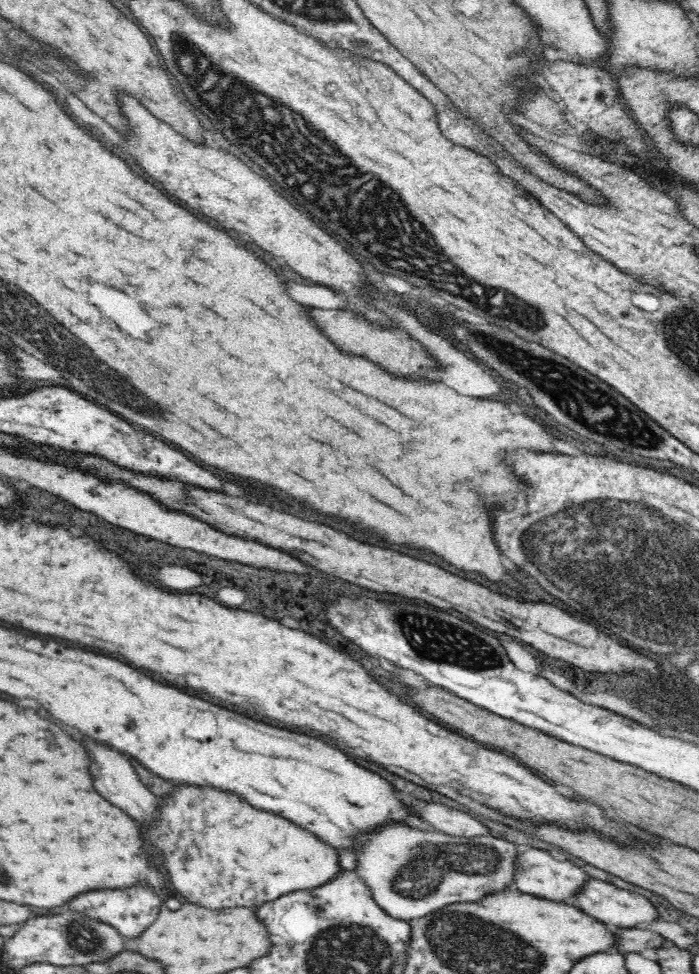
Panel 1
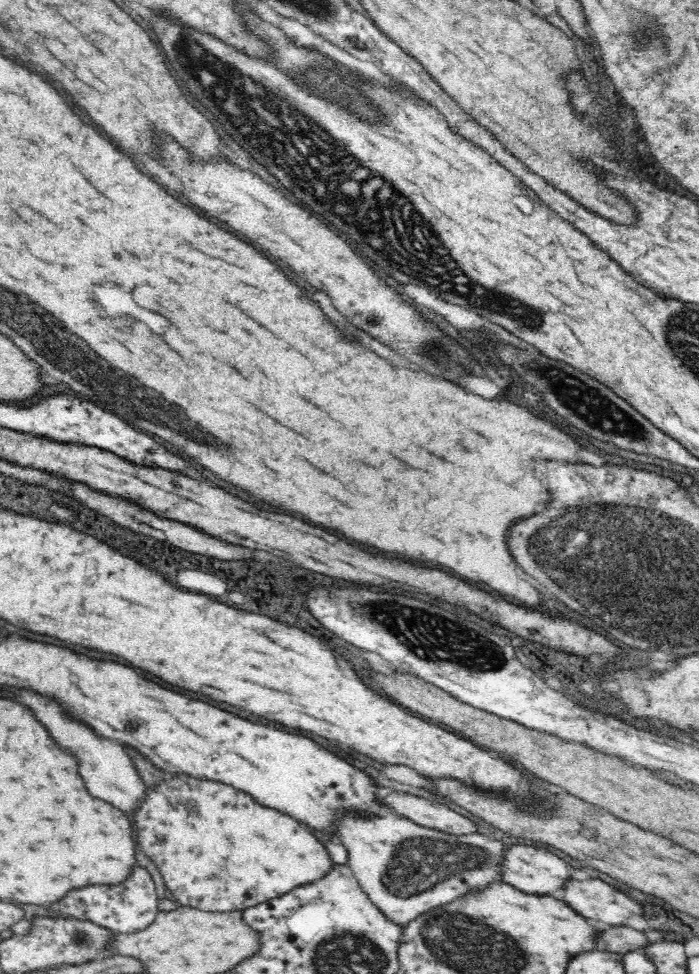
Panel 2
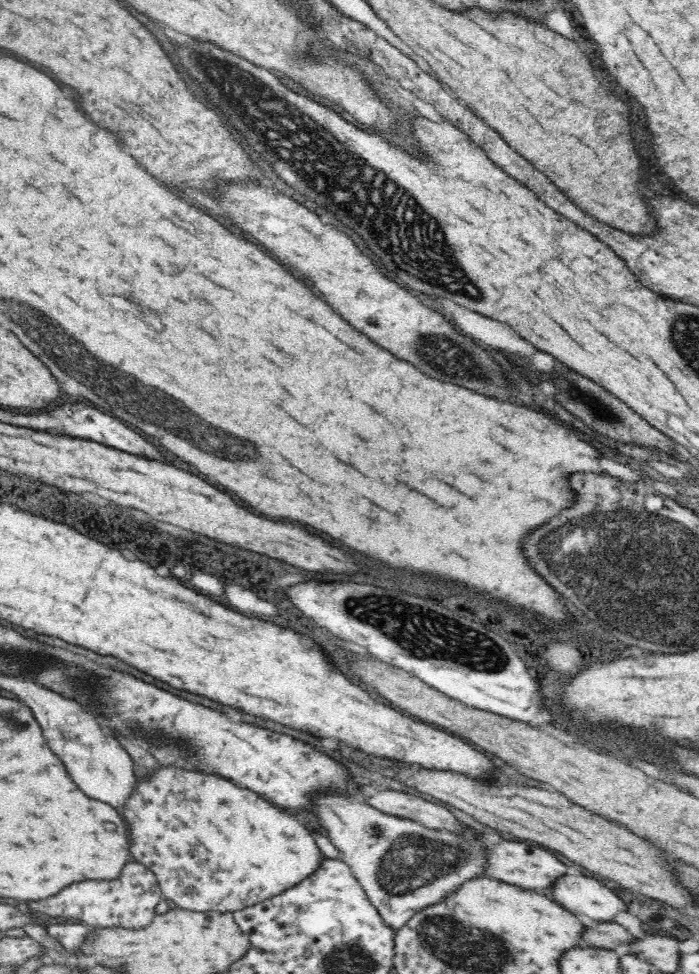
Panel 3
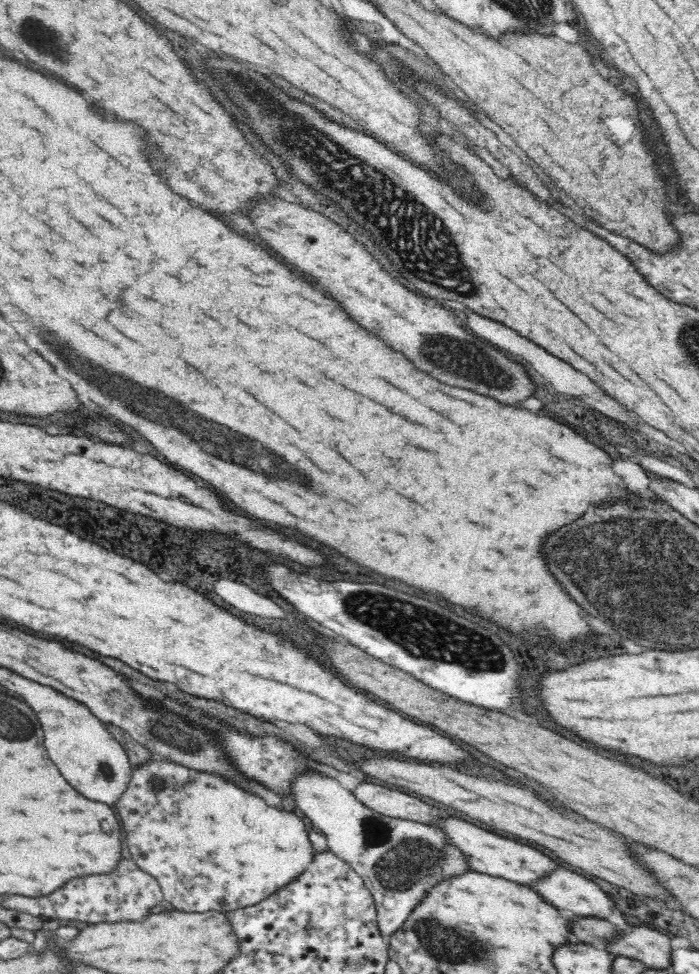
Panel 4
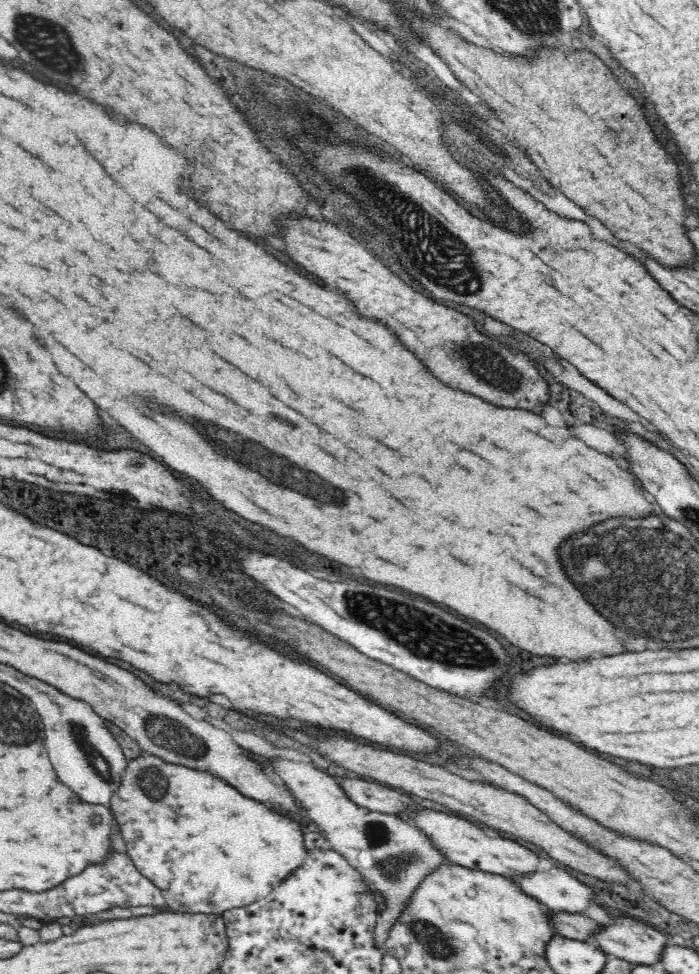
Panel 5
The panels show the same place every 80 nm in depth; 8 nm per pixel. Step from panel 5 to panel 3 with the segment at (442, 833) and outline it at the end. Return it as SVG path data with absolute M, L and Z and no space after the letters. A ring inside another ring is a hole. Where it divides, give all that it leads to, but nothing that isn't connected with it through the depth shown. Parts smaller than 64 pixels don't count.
M465 825L457 831L457 834L458 837L466 839L468 843L480 845L480 847L484 849L484 857L486 857L484 874L488 877L501 880L502 882L521 886L526 890L535 890L544 893L546 888L550 888L562 874L568 872L566 865L558 861L558 858L546 848L529 846L525 843L503 838L501 838L498 843L492 844L484 838L484 833Z

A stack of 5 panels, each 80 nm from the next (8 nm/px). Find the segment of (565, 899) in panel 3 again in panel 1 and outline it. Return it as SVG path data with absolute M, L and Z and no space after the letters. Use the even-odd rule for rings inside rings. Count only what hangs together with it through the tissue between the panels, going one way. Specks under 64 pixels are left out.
M588 880L586 886L572 898L570 904L578 906L582 912L606 924L614 924L619 928L630 928L656 920L656 908L644 896L636 896L628 890L620 890L602 880Z

